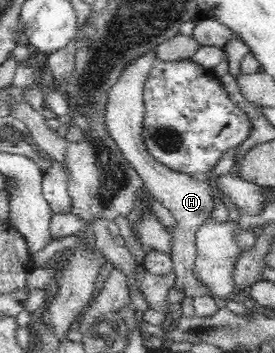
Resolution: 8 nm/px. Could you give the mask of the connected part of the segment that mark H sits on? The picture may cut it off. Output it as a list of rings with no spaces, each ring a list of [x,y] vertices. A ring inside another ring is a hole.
[[[151,50],[125,66],[124,74],[121,79],[112,87],[109,92],[108,104],[106,107],[106,128],[113,141],[118,145],[125,159],[137,171],[137,174],[143,179],[148,192],[156,200],[171,211],[171,214],[177,221],[177,227],[173,229],[171,239],[171,254],[173,261],[173,270],[175,271],[175,284],[173,287],[182,289],[184,298],[195,298],[196,296],[207,296],[210,292],[208,286],[199,282],[193,273],[195,268],[195,259],[197,254],[195,233],[204,224],[206,219],[211,217],[217,200],[225,204],[225,193],[221,190],[213,189],[207,183],[207,180],[194,178],[190,174],[181,171],[169,169],[161,162],[157,162],[145,147],[143,141],[143,120],[145,118],[145,101],[143,101],[143,90],[149,78],[149,72],[154,62],[161,57],[161,50]]]

